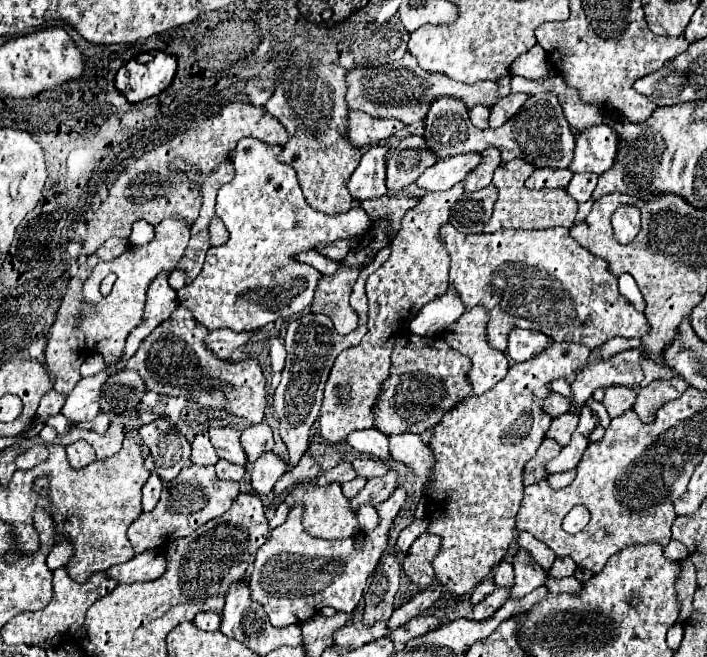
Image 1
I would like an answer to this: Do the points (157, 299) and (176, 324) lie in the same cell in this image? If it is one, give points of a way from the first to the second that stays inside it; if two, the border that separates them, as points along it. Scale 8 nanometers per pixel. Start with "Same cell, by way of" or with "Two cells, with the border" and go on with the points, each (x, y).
Two cells, with the border (125, 363), (134, 356), (144, 338), (147, 338), (154, 331), (154, 328), (157, 328), (163, 321), (166, 321), (179, 305)

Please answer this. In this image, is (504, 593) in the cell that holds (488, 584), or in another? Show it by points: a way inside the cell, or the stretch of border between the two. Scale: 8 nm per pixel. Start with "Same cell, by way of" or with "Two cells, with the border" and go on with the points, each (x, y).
Two cells, with the border (473, 605), (476, 605), (478, 604), (478, 602), (484, 600), (484, 598), (492, 594), (492, 592), (494, 592), (494, 590), (496, 590), (497, 587)

